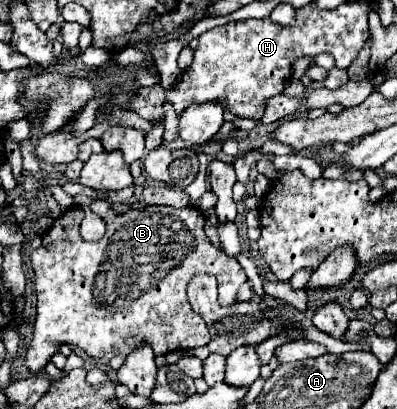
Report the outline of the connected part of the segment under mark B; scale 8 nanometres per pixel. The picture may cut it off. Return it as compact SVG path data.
M93 200L89 204L89 208L93 212L97 212L105 224L107 224L107 232L105 232L105 238L101 238L99 242L85 242L79 234L79 224L83 220L83 206L71 206L69 210L65 210L59 218L53 220L51 228L41 236L41 246L37 250L33 250L29 254L29 260L31 260L31 266L33 266L33 272L35 272L35 292L37 292L37 318L35 318L35 328L33 328L33 340L29 344L29 350L27 350L27 356L25 356L25 366L29 372L39 372L45 368L45 364L49 362L49 358L57 352L57 346L61 344L75 344L79 346L83 352L87 352L89 356L93 358L105 358L105 360L111 360L113 356L127 356L141 340L147 340L155 354L165 354L165 352L173 352L173 350L187 350L187 348L199 348L199 346L205 346L209 342L209 332L207 332L207 326L205 326L205 320L193 312L189 300L187 300L187 294L185 294L185 286L187 282L197 276L197 274L213 274L219 282L219 304L221 306L231 306L237 302L237 290L239 286L247 280L245 276L245 270L241 268L241 264L229 256L225 256L219 248L213 246L213 242L207 238L205 234L205 214L195 208L195 206L185 206L185 208L171 208L171 206L147 206L147 208L141 208L141 210L127 210L125 214L115 214L115 210L111 208L111 204L107 200Z

